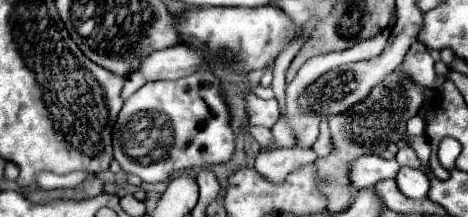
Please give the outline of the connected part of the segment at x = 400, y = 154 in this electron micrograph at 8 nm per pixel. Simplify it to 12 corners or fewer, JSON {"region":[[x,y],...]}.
{"region":[[409,146],[397,150],[395,160],[401,166],[421,170],[417,154]]}

